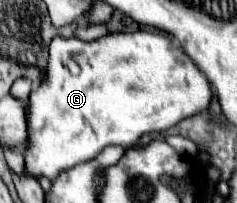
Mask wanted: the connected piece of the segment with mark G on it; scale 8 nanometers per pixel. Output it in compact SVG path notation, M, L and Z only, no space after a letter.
M152 31L108 33L94 41L54 37L50 59L52 63L48 63L44 81L30 93L26 103L28 141L24 149L24 169L26 175L34 179L48 177L52 181L58 173L92 161L108 145L132 147L144 133L160 133L190 115L206 111L212 97L208 79L192 59L168 37Z

